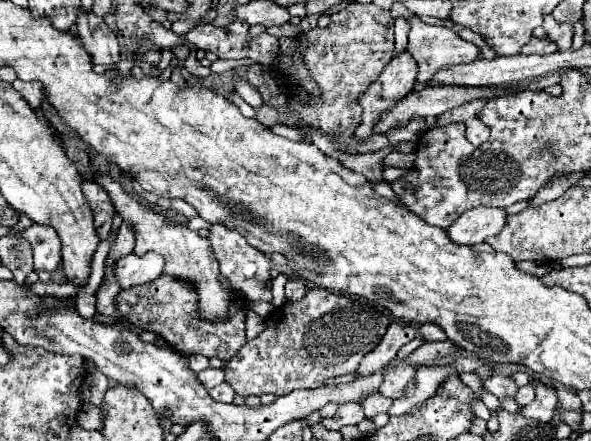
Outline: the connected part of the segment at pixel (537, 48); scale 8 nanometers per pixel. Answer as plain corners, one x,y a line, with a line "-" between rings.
531,38
529,44
521,48
521,54
553,54
553,52
557,52
557,44
551,40
539,40
539,38

